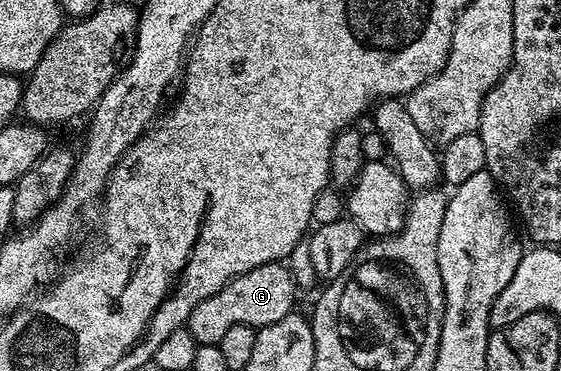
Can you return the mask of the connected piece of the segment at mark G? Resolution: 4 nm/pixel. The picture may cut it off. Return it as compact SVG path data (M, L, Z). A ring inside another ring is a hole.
M286 263L263 264L260 268L249 270L240 276L234 276L217 294L197 302L189 314L185 327L191 331L195 343L218 344L232 326L244 324L256 330L281 322L296 307L295 292L297 285L292 271Z

